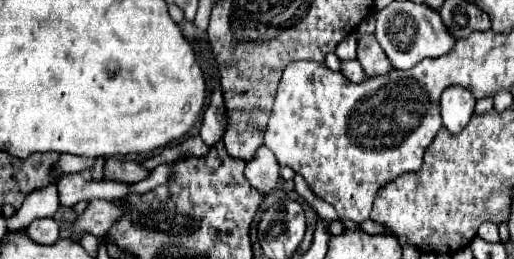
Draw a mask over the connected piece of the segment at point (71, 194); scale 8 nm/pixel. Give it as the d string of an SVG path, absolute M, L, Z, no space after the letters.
M73 173L59 181L57 193L59 193L59 203L63 207L73 207L77 201L127 197L129 185L127 183L89 183L79 173Z

